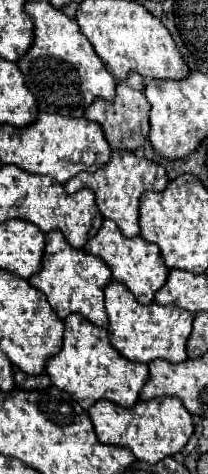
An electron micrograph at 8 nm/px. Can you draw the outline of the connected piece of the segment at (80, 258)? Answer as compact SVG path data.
M50 231L46 235L42 271L28 281L46 295L50 307L60 319L66 319L70 313L78 313L98 327L108 327L108 315L104 309L104 287L112 281L110 267L102 259L68 245L60 231Z

